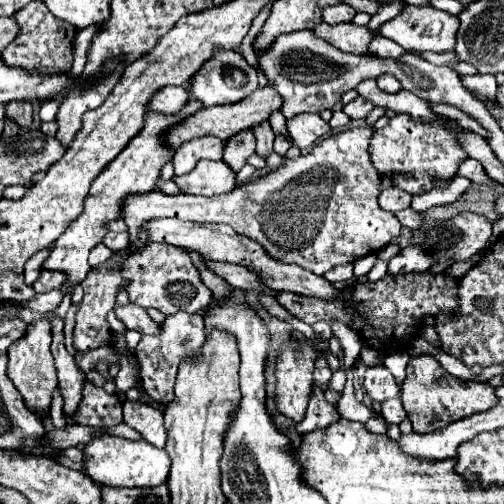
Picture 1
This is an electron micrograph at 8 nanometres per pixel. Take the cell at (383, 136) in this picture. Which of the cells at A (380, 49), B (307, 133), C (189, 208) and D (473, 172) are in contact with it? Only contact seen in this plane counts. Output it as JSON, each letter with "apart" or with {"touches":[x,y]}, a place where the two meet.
{"A":"apart","B":"apart","C":{"touches":[370,159]},"D":{"touches":[460,165]}}

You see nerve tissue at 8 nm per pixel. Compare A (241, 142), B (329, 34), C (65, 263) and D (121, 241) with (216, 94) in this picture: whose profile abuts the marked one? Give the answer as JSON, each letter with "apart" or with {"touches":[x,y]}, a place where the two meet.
{"A":"apart","B":"apart","C":{"touches":[195,97]},"D":"apart"}

